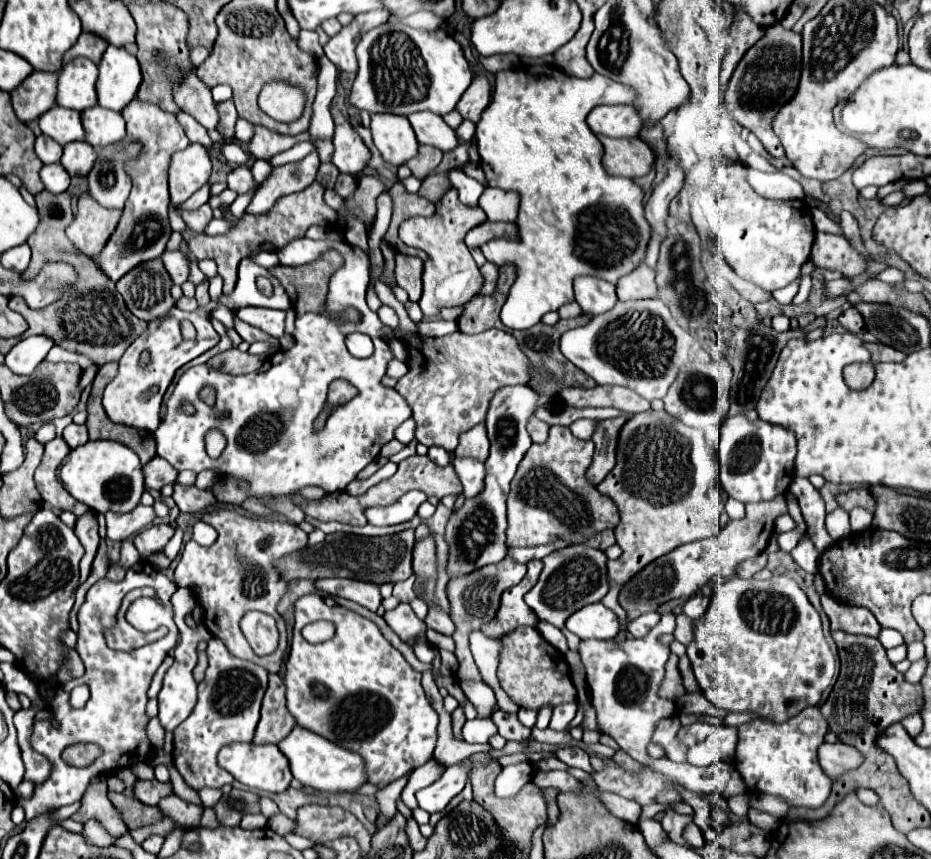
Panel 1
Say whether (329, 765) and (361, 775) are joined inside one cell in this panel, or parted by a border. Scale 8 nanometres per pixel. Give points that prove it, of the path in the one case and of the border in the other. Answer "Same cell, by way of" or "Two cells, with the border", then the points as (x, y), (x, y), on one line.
Same cell, by way of (346, 779)

